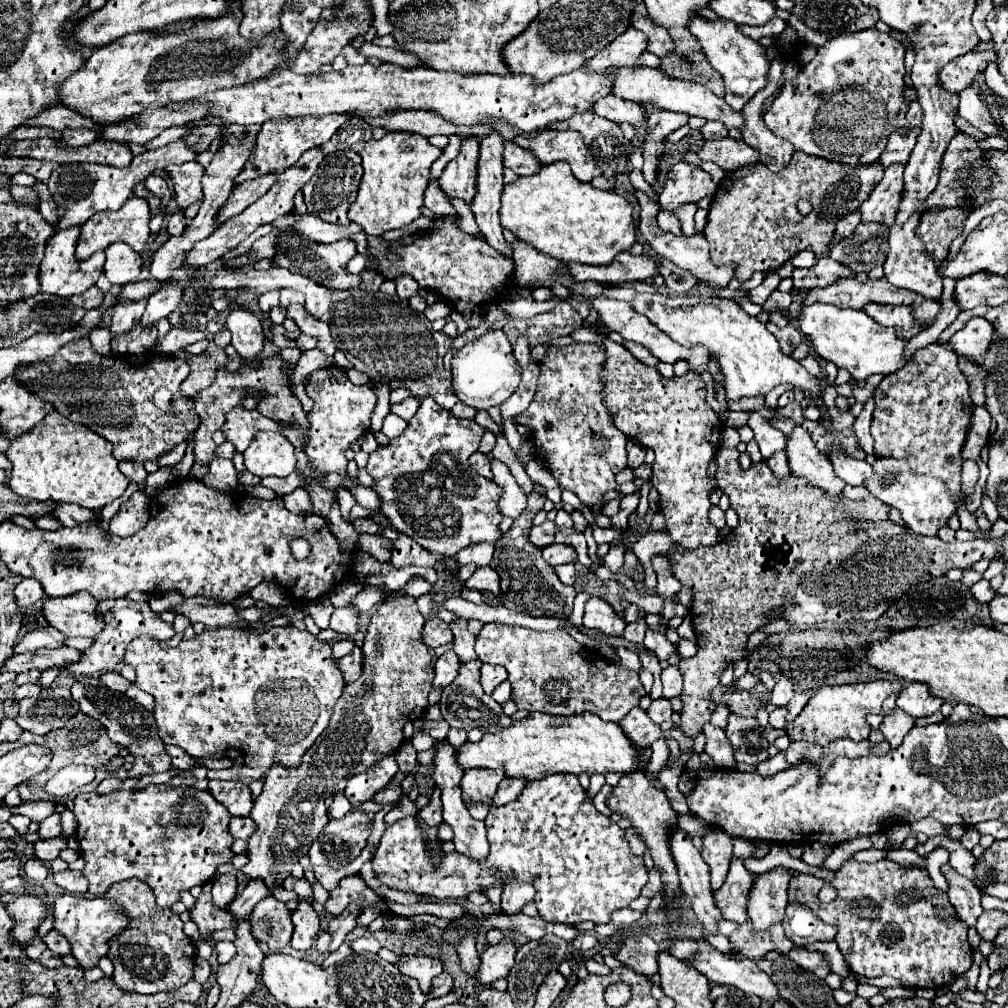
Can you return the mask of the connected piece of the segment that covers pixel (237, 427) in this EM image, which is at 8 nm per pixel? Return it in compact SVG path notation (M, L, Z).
M243 406L231 410L227 414L227 422L223 426L223 432L227 434L227 440L231 440L237 448L237 452L243 452L249 444L249 440L261 432L261 430L271 430L271 432L281 432L285 426L263 416L257 410L245 410Z

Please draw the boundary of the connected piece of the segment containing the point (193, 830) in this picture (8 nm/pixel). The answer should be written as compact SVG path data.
M149 784L143 790L115 790L109 794L79 794L75 796L75 816L77 816L77 842L79 854L87 860L83 874L89 880L89 894L103 896L107 888L115 882L127 878L139 878L155 892L157 902L167 908L179 900L183 890L193 886L203 886L219 866L231 864L235 852L231 850L233 836L229 832L231 814L217 802L211 792L195 790L193 786L173 786L173 784Z

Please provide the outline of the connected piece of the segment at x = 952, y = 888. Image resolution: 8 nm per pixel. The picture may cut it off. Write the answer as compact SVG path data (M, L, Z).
M949 864L943 866L943 874L949 880L949 900L955 906L959 918L967 924L967 926L975 926L977 916L983 912L981 908L981 890L967 880L965 876L959 876Z

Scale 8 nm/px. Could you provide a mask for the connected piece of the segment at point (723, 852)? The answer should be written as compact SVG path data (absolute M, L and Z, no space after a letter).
M711 830L707 836L703 836L703 850L701 856L711 868L711 888L717 890L729 870L731 862L731 838L723 830Z

